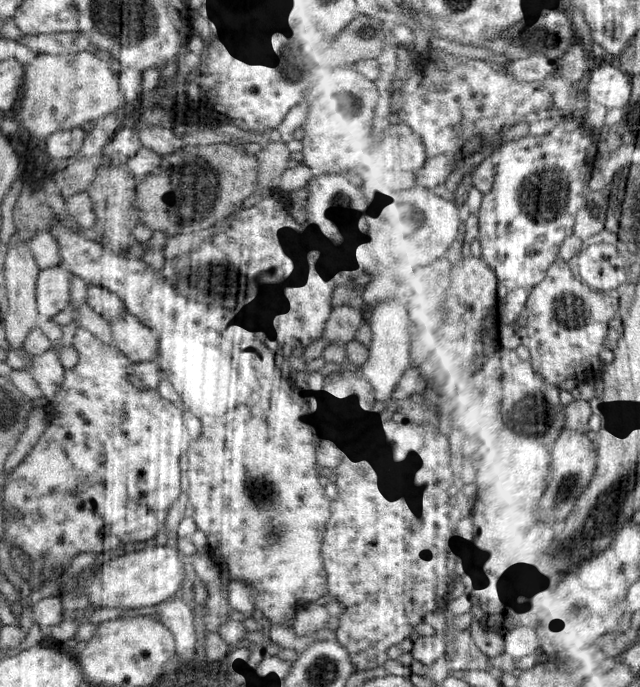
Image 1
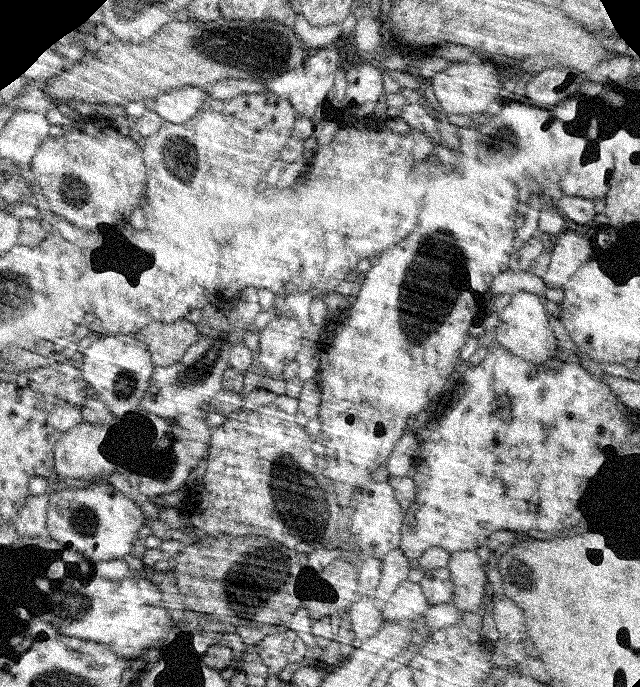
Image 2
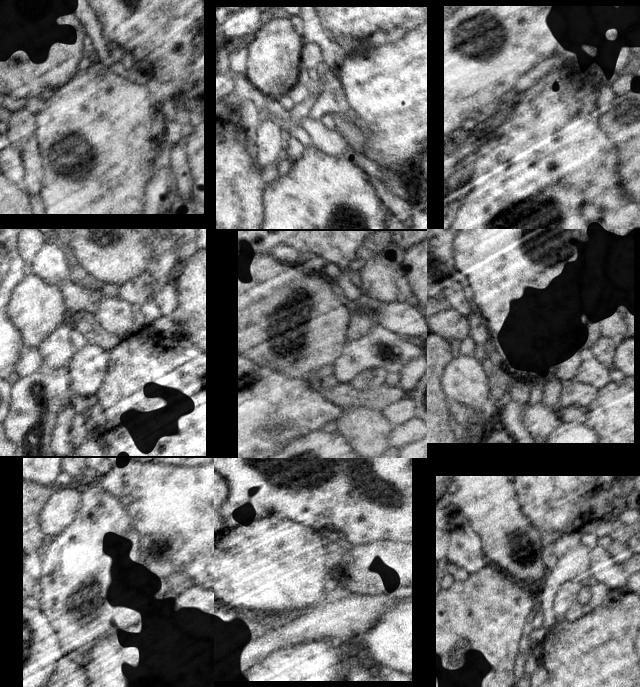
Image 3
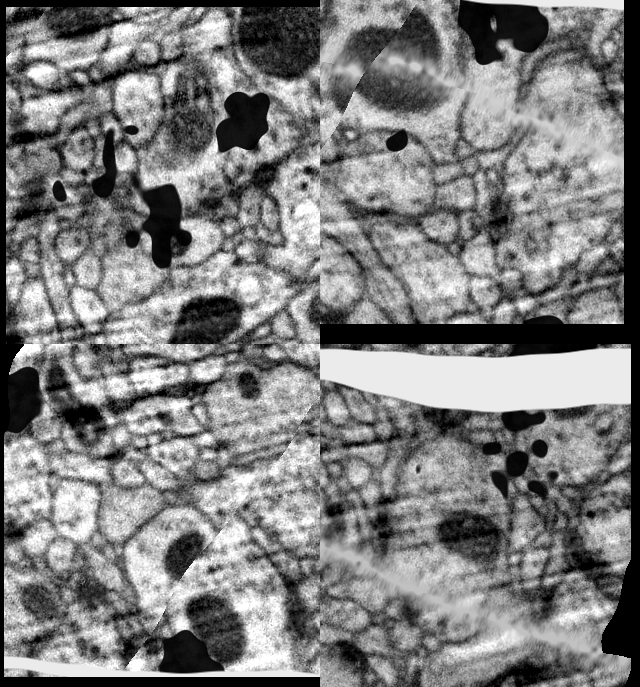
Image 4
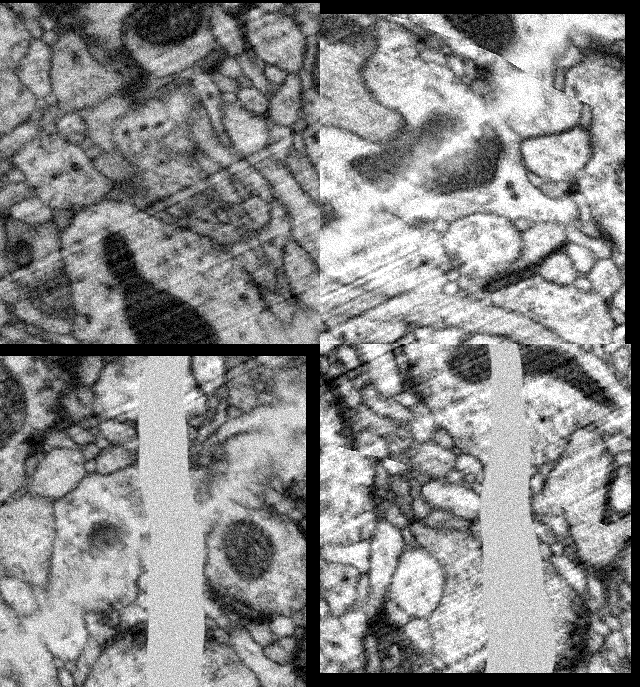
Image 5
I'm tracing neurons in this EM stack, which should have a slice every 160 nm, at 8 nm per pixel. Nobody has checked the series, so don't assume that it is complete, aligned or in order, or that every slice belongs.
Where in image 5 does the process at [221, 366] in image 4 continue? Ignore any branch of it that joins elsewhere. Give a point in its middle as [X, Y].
[36, 71]

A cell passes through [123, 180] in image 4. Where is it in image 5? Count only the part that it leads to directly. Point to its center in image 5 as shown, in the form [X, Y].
[287, 106]

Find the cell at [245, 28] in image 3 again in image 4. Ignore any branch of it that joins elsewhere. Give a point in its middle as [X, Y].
[89, 310]

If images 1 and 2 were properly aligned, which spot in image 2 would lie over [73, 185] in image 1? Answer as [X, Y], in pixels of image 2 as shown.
[318, 648]

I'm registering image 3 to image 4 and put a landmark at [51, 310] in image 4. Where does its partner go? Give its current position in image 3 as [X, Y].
[266, 36]

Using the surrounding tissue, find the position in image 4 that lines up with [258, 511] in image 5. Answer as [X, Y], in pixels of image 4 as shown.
[291, 339]

